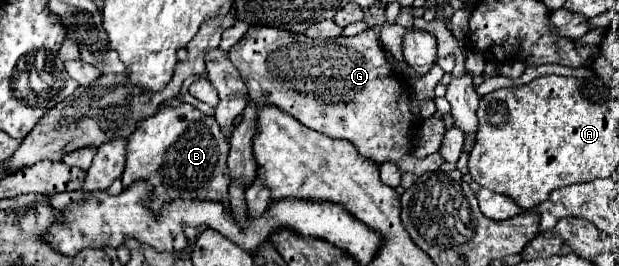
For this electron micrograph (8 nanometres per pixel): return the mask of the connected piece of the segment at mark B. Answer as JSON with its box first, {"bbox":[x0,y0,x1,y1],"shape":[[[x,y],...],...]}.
{"bbox":[122,104,230,214],"shape":[[[190,104],[164,106],[154,116],[142,120],[128,138],[128,160],[122,174],[122,184],[130,186],[136,180],[150,182],[154,186],[154,200],[150,202],[154,214],[158,214],[170,198],[208,198],[218,202],[218,198],[226,194],[226,200],[220,202],[230,206],[230,176],[226,176],[228,152],[230,140],[222,134],[214,116],[208,116]]]}

